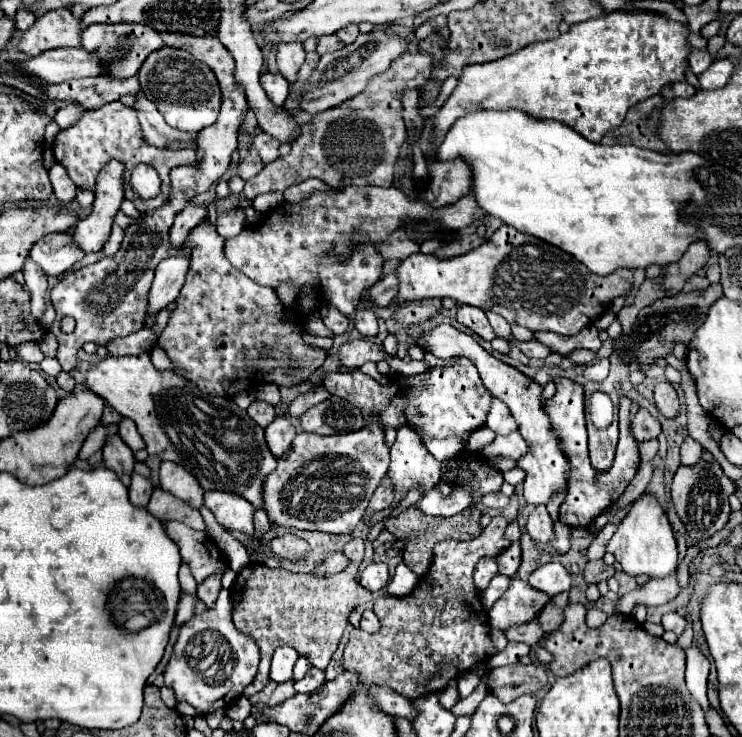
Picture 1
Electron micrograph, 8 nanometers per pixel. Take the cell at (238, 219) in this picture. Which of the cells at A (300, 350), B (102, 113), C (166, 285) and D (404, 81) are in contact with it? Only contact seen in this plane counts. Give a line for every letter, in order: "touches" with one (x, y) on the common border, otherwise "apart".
A: touches (218, 233)
B: apart
C: apart
D: touches (228, 210)

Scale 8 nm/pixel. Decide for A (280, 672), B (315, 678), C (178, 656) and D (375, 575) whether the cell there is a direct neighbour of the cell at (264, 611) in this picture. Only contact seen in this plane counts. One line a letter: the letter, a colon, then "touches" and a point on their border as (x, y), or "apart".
A: touches (284, 645)
B: touches (317, 668)
C: touches (246, 634)
D: touches (363, 586)

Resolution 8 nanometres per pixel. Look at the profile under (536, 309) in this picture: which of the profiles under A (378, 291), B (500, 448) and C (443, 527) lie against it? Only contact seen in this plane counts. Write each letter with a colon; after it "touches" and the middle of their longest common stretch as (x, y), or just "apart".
A: touches (398, 287)
B: apart
C: apart

